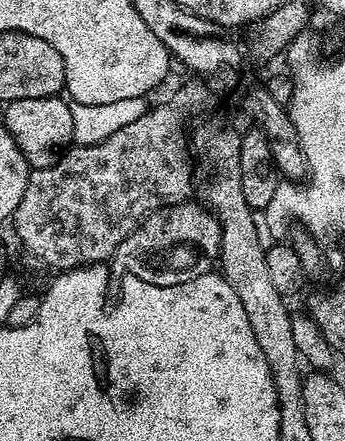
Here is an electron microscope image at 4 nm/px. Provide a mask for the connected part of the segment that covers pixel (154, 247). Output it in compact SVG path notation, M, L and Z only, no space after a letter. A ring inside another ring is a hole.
M191 203L170 204L167 208L150 212L135 227L133 234L129 234L129 238L125 238L121 246L117 246L114 256L109 261L110 271L114 275L116 272L116 277L119 278L126 275L136 276L161 286L180 284L208 272L209 266L214 265L219 259L219 222L202 203ZM179 254L187 254L188 260L176 262L175 256Z

